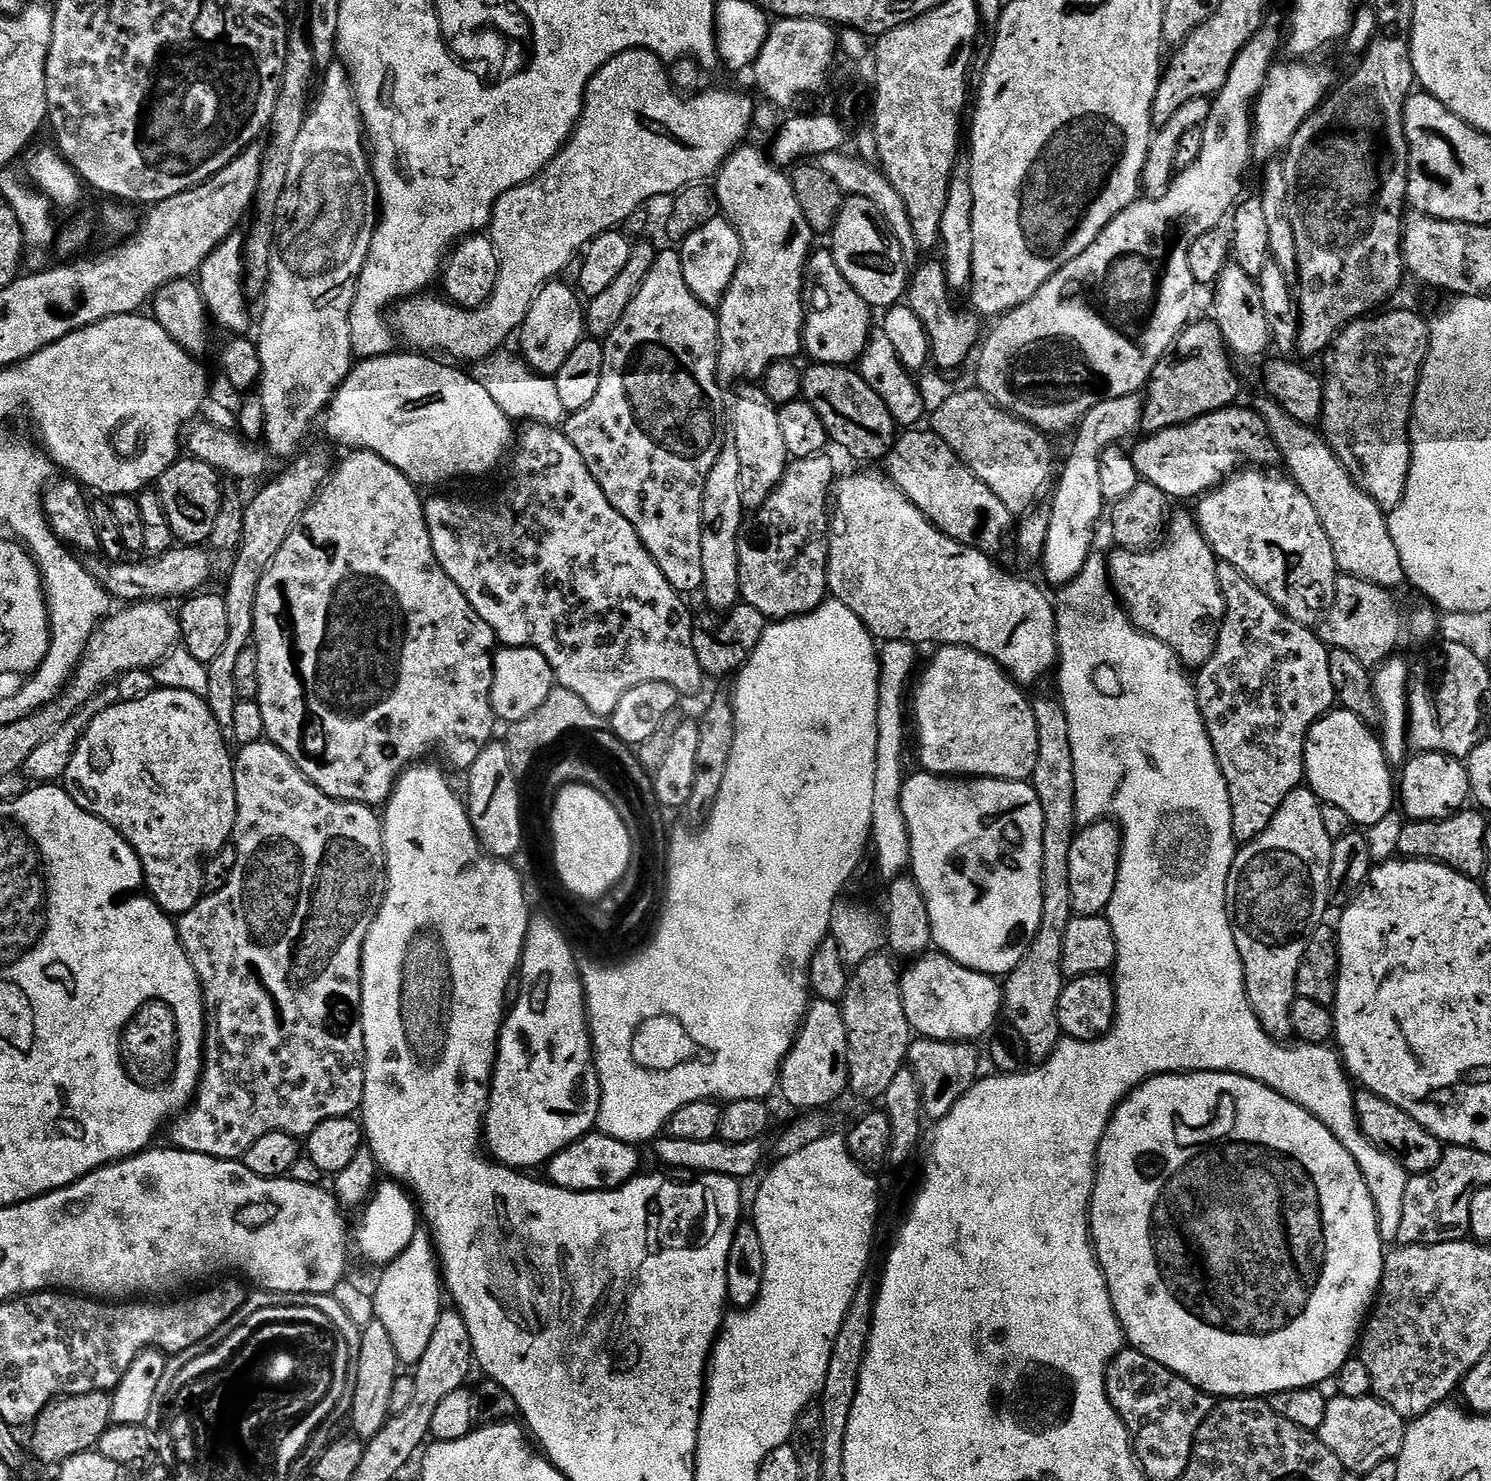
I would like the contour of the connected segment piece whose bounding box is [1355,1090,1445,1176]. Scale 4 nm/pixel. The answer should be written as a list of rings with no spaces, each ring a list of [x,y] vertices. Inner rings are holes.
[[[1363,1090],[1355,1093],[1357,1122],[1360,1130],[1374,1147],[1384,1155],[1403,1165],[1405,1171],[1417,1176],[1429,1172],[1442,1158],[1445,1145],[1434,1134],[1430,1134],[1406,1110],[1386,1102],[1386,1098],[1378,1098],[1372,1092]]]

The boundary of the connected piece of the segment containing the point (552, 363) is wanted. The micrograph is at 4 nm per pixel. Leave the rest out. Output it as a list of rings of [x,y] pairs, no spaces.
[[[560,283],[544,285],[543,290],[534,298],[518,333],[519,355],[539,376],[555,378],[558,370],[562,370],[562,366],[566,363],[566,358],[570,358],[574,346],[578,346],[586,336],[585,305],[571,283],[570,285]]]

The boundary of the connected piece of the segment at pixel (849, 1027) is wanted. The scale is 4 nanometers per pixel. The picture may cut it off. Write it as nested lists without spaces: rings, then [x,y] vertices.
[[[872,955],[851,969],[842,1001],[848,1039],[848,1087],[851,1095],[861,1096],[864,1100],[879,1101],[883,1098],[894,1074],[906,1067],[908,1048],[914,1039],[912,1027],[906,1018],[906,1010],[902,1010],[900,972],[884,956],[886,955]]]

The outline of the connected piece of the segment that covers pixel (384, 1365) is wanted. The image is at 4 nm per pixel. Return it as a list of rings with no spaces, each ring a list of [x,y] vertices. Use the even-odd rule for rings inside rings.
[[[369,1322],[360,1328],[361,1348],[359,1359],[355,1361],[357,1378],[350,1388],[350,1421],[352,1428],[361,1441],[372,1440],[390,1417],[390,1394],[398,1375],[396,1351],[386,1334],[386,1326]],[[352,1396],[352,1398],[351,1398]]]

